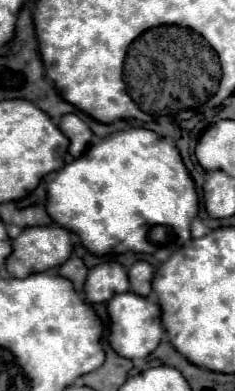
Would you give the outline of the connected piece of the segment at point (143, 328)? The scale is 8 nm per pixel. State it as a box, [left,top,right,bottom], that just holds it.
[107,291,163,359]

